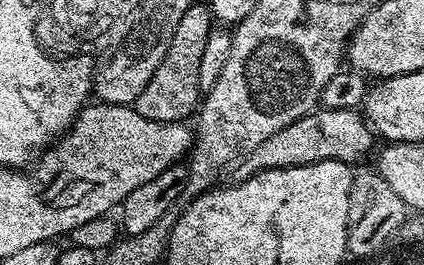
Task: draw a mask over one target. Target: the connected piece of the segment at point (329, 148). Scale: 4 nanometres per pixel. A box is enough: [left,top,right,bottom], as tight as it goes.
[236,107,375,181]

